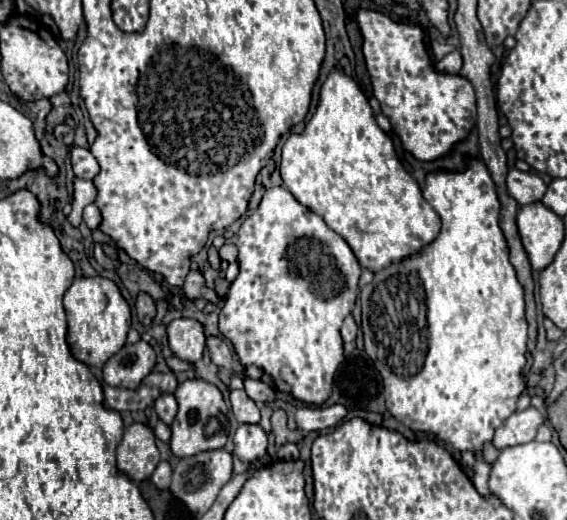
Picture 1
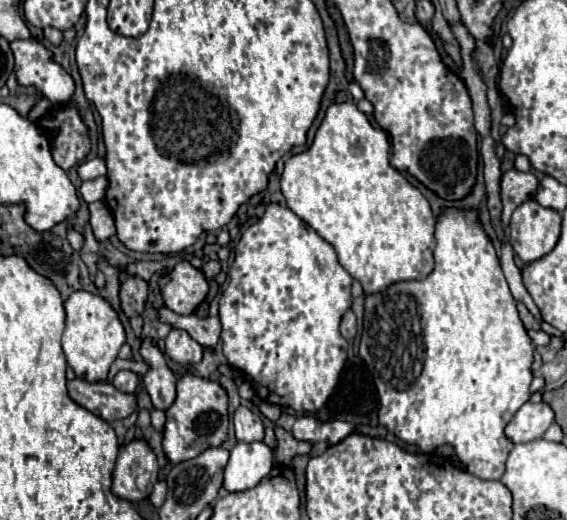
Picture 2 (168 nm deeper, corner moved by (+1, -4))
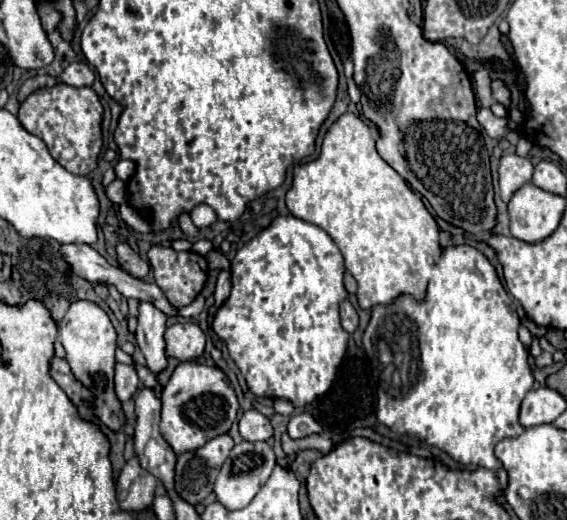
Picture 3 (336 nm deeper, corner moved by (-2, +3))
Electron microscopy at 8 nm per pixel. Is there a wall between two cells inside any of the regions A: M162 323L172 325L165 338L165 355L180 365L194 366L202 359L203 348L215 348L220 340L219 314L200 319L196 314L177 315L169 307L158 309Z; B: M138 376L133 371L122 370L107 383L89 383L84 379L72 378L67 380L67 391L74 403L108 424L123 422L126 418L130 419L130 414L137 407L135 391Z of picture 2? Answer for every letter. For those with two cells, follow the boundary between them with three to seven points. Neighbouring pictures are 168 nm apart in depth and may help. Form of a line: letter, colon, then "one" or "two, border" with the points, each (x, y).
A: two, border (173, 328), (185, 330), (203, 347)
B: two, border (111, 382), (114, 387), (122, 392), (135, 393)

